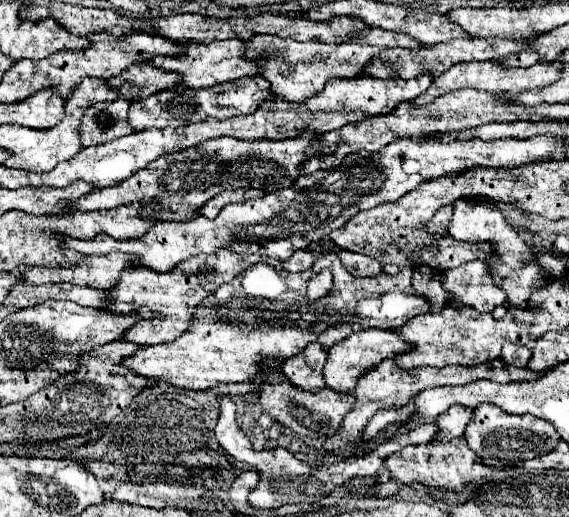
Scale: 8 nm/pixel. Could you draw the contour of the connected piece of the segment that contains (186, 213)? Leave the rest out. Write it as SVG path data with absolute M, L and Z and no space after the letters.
M304 134L294 140L280 140L280 142L240 142L232 138L220 138L212 142L202 142L200 146L188 148L184 152L170 154L158 158L148 168L136 172L132 178L110 186L102 190L92 190L92 194L86 194L78 198L76 202L68 204L72 210L106 210L106 208L118 208L124 204L144 202L144 198L154 198L162 202L168 208L160 208L156 214L160 220L192 220L200 214L200 206L204 206L212 196L218 192L240 186L240 188L262 188L264 192L274 192L278 188L286 188L292 184L294 178L298 178L300 164L312 156L326 152L330 154L332 148L318 150L310 146L312 136Z

